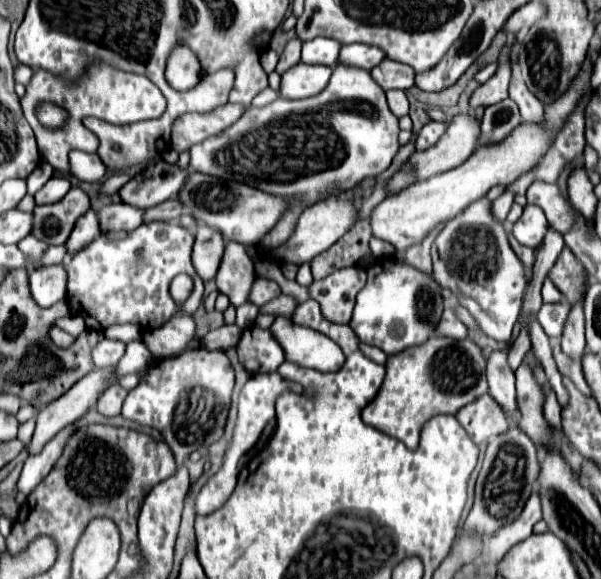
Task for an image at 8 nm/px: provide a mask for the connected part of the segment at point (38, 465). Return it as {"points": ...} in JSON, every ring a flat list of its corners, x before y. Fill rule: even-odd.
{"points":[[75,426,63,428,59,434,55,434,51,438,49,444,45,444,45,448,39,454,33,454,25,460,19,482,17,482,17,490,23,496,29,496,35,490,35,486,49,474,49,470,53,468,55,460,59,458,61,450,63,450,63,442,67,442,71,432,75,432]]}

